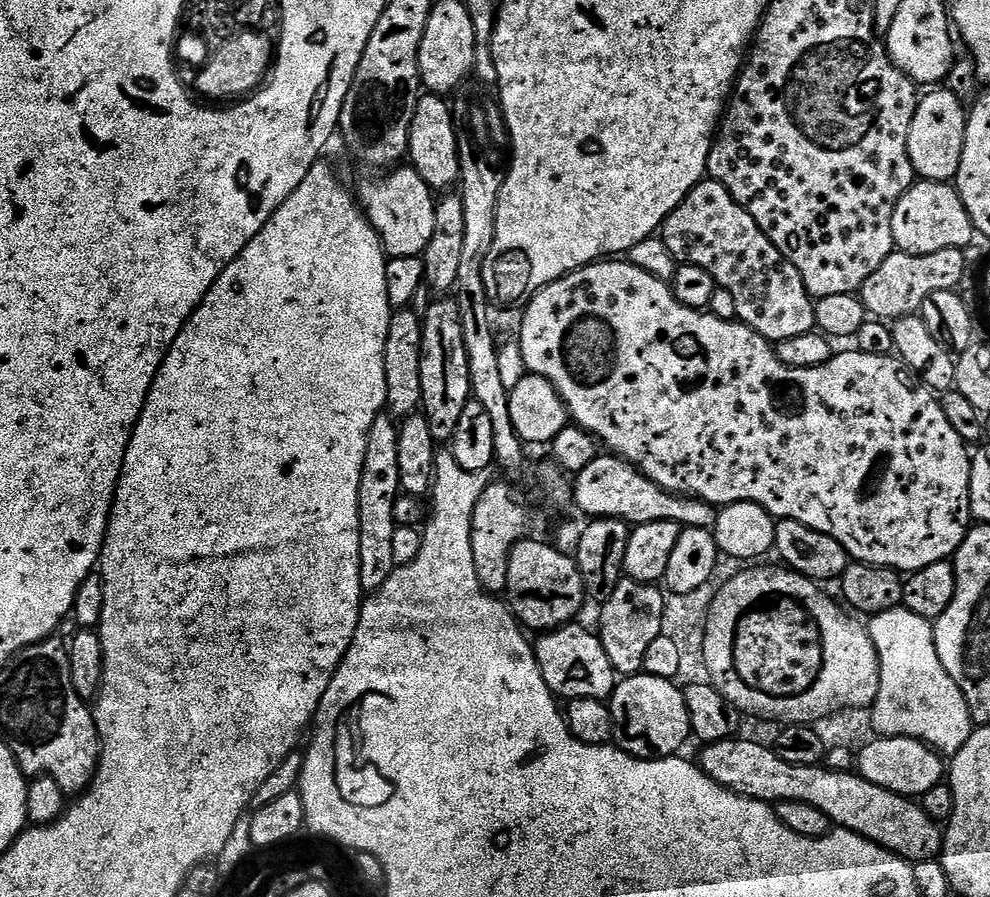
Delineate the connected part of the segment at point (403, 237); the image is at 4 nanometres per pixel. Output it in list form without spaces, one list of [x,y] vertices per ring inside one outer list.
[[[411,166],[397,167],[385,176],[388,177],[378,181],[365,194],[364,200],[362,196],[362,207],[368,221],[380,235],[380,243],[384,245],[385,253],[389,257],[420,256],[434,234],[436,200],[433,189],[426,182],[422,182],[420,175]]]

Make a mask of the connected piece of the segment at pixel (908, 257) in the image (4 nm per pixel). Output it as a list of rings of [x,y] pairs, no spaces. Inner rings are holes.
[[[962,248],[934,250],[934,254],[910,254],[893,250],[886,262],[882,262],[882,266],[878,266],[878,270],[874,270],[870,278],[866,278],[859,290],[858,295],[864,309],[869,317],[885,322],[917,315],[930,294],[951,292],[961,287],[959,284],[964,280],[964,267],[968,264],[964,255],[966,252]]]

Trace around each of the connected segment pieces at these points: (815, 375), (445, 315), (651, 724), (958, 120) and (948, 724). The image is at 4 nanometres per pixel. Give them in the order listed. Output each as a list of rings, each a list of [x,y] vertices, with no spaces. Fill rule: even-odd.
[[[605,258],[597,263],[587,264],[585,268],[580,268],[576,272],[569,274],[569,276],[563,276],[554,282],[550,282],[550,286],[546,286],[534,293],[532,299],[527,301],[524,310],[524,317],[520,320],[520,337],[518,337],[518,343],[522,350],[525,369],[531,375],[546,377],[554,386],[554,390],[558,390],[562,402],[568,407],[569,417],[575,423],[579,424],[581,428],[587,430],[591,436],[595,436],[603,447],[605,444],[608,447],[605,449],[611,455],[618,456],[622,460],[627,460],[647,480],[652,480],[658,487],[664,488],[667,492],[675,492],[681,496],[691,496],[694,500],[703,500],[705,504],[713,506],[737,504],[738,502],[749,500],[758,506],[762,506],[773,518],[802,522],[822,534],[834,537],[846,549],[853,561],[862,564],[876,564],[879,568],[894,568],[901,574],[911,574],[922,570],[926,566],[934,566],[934,562],[942,562],[943,560],[955,557],[956,551],[962,546],[962,542],[968,536],[970,525],[973,523],[972,511],[970,510],[970,462],[972,458],[969,445],[958,434],[958,430],[954,430],[954,426],[950,426],[946,414],[942,414],[942,406],[932,389],[925,388],[916,373],[911,368],[905,366],[903,360],[897,358],[895,355],[879,356],[878,354],[862,354],[855,350],[849,350],[849,352],[837,351],[832,359],[826,361],[822,366],[814,366],[813,368],[787,368],[776,357],[775,347],[773,347],[765,336],[759,336],[753,328],[747,328],[747,326],[736,320],[723,320],[712,315],[707,310],[682,306],[682,302],[678,302],[678,298],[672,293],[672,286],[669,281],[660,280],[654,274],[650,274],[638,266],[629,264],[627,259],[624,258]]]
[[[440,298],[432,302],[422,323],[422,412],[430,421],[430,434],[434,434],[436,441],[448,442],[454,430],[458,430],[458,418],[462,418],[462,410],[472,399],[466,338],[462,338],[462,318],[455,299]]]
[[[637,674],[621,679],[612,691],[610,707],[614,718],[614,744],[623,752],[637,756],[639,760],[662,760],[666,756],[677,755],[692,736],[690,714],[686,710],[684,693],[679,683],[647,674]]]
[[[940,86],[929,96],[919,97],[914,122],[910,122],[908,157],[920,180],[955,181],[962,162],[962,146],[966,142],[968,112],[947,87]]]
[[[903,606],[892,608],[889,612],[875,613],[869,620],[872,621],[867,621],[866,627],[880,659],[880,685],[876,702],[870,709],[876,732],[881,737],[905,736],[920,740],[945,757],[955,756],[962,746],[966,746],[974,725],[962,690],[958,690],[954,678],[946,674],[946,666],[942,666],[938,658],[933,625]]]

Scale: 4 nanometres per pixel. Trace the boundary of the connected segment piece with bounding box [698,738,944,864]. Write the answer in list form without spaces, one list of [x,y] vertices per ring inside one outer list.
[[[742,738],[704,744],[698,763],[723,788],[765,802],[806,802],[818,806],[833,825],[865,836],[894,855],[917,864],[939,857],[944,846],[941,825],[922,810],[915,799],[872,785],[855,771],[836,772],[827,766],[802,766],[778,758],[775,748],[758,746]]]

